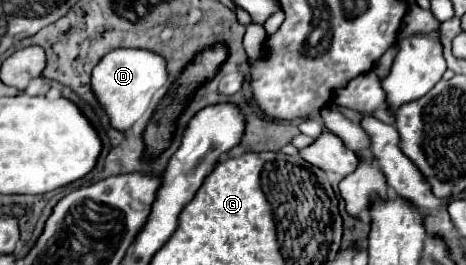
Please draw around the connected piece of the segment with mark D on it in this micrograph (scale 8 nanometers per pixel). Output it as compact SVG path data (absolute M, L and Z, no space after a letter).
M143 48L111 50L93 68L93 80L91 80L97 100L111 118L111 126L121 132L127 132L135 122L143 120L149 114L155 94L167 84L169 84L169 74L165 58L157 52L149 52Z

